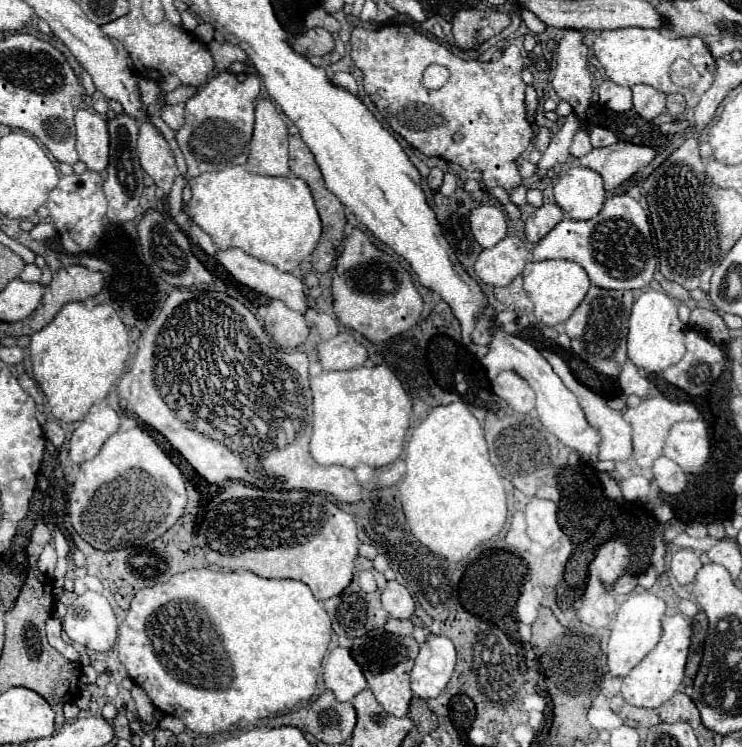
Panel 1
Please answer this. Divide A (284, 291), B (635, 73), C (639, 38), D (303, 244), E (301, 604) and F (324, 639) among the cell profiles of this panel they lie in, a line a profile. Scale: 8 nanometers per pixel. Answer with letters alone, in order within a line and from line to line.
A
B C
D
E F

